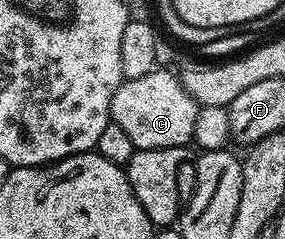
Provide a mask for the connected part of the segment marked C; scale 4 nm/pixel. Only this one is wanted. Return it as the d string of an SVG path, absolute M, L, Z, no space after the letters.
M156 68L141 79L125 79L117 87L111 104L111 120L133 139L136 149L187 147L195 140L193 127L201 106L185 91L182 80L170 68Z

